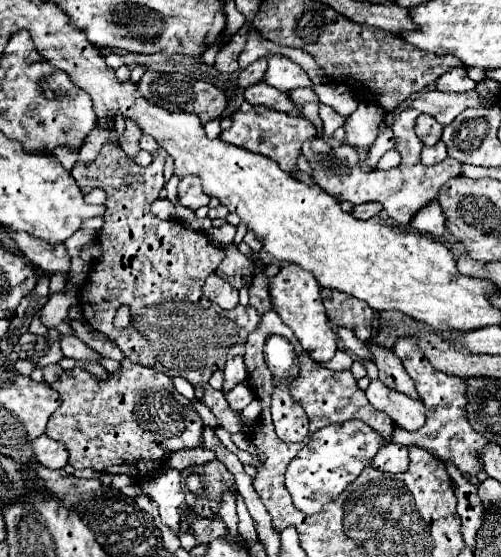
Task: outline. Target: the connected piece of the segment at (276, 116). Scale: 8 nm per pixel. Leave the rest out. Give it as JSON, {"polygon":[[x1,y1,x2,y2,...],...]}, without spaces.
{"polygon":[[255,105,249,113,235,111,231,115,231,121,233,121,233,125,227,131,221,131,219,139,227,141,227,143,233,143,237,147,249,149,253,153,269,155,289,175,295,175,299,171,297,169,297,157,301,155,301,145,305,141,311,141,311,139,319,137,317,129,305,117,295,117,295,115,289,115,289,113,281,113,281,111,275,111,275,109,265,107,265,105]]}

